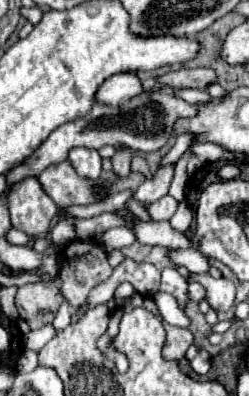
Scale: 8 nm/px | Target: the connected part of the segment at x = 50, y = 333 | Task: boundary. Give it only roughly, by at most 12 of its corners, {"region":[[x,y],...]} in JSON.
{"region":[[50,324],[28,332],[24,344],[40,350],[56,330]]}

